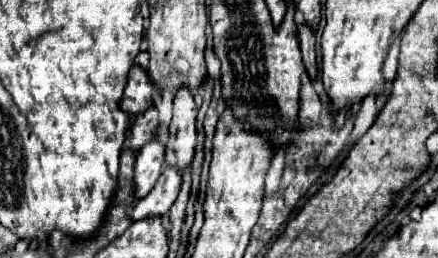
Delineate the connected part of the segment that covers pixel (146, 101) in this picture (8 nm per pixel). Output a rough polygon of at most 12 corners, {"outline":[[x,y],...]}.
{"outline":[[141,66],[129,72],[119,100],[125,114],[153,106],[151,80]]}

